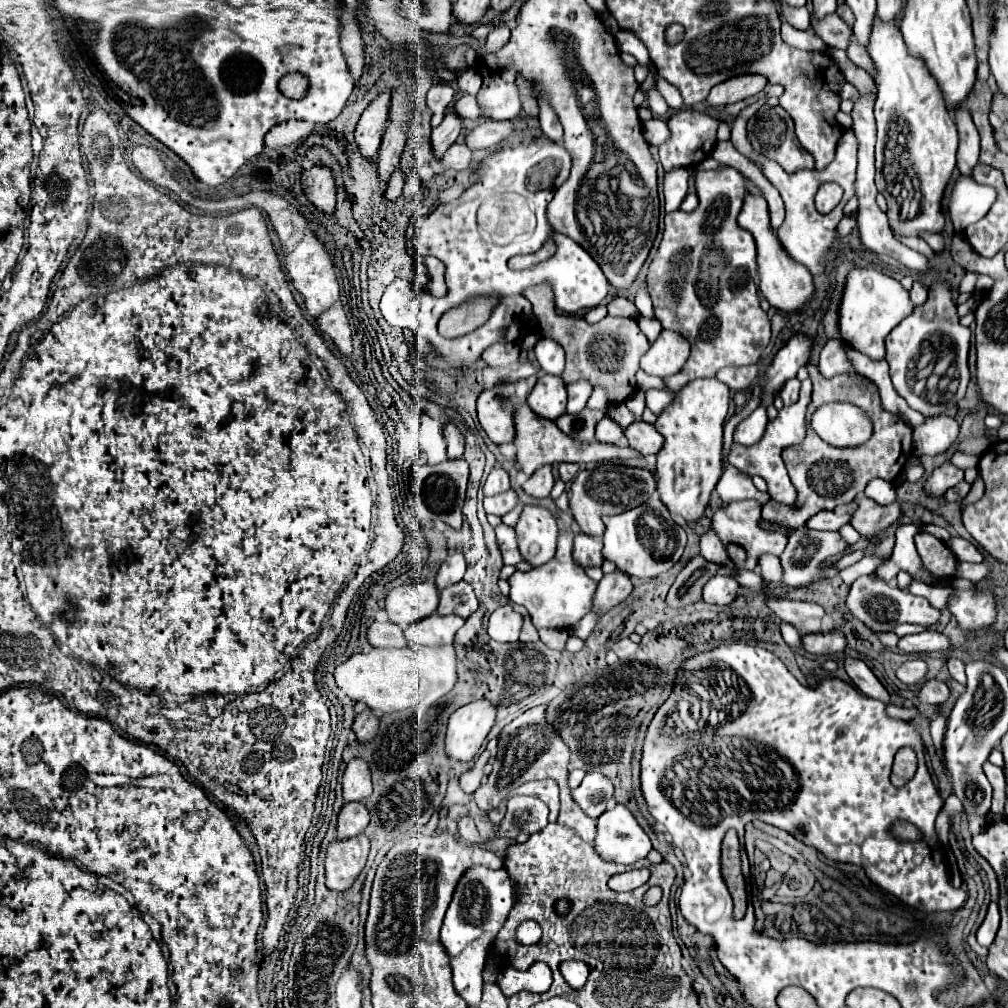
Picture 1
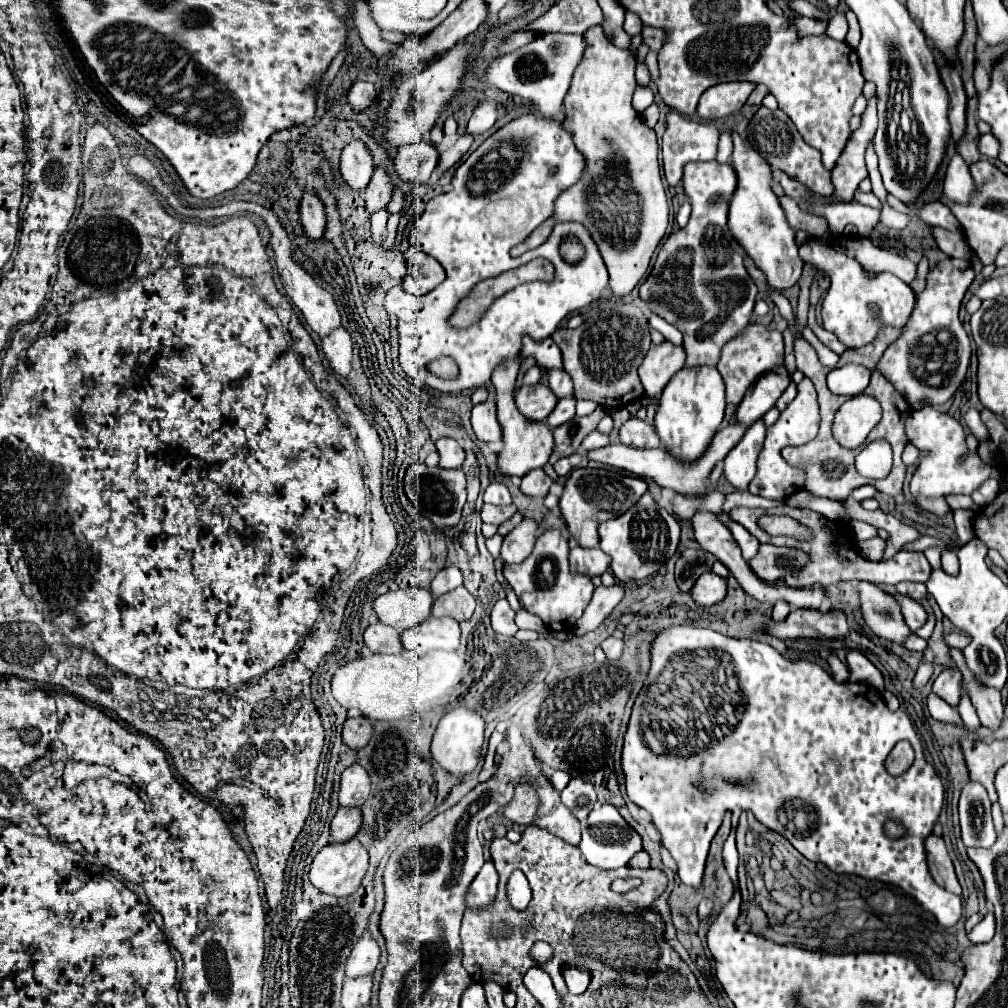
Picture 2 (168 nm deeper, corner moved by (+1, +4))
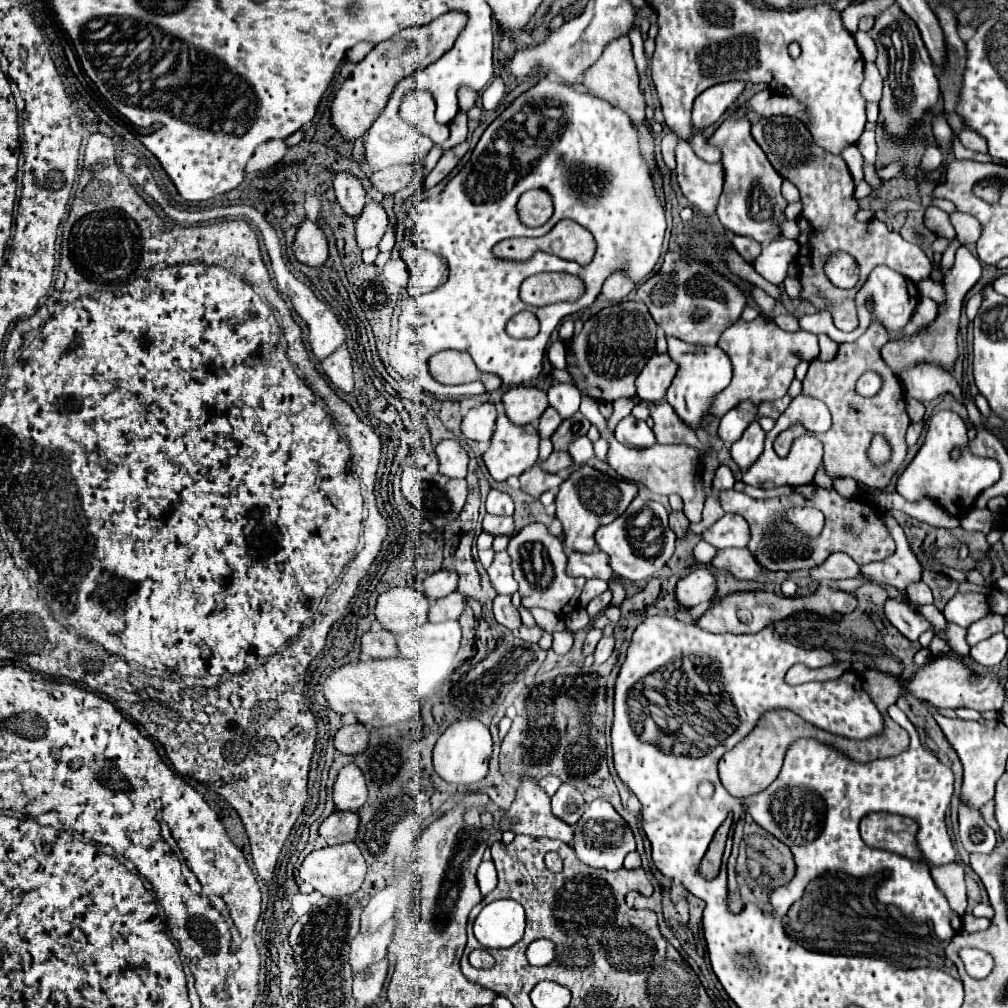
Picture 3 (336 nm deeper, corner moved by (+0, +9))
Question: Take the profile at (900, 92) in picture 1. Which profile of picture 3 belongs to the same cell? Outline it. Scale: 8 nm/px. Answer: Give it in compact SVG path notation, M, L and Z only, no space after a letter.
M898 5L888 7L880 17L876 17L876 23L874 23L870 35L878 47L876 65L884 79L884 95L880 101L880 119L884 121L884 127L890 135L908 137L912 125L940 97L940 87L938 87L938 79L932 69L932 59L928 57L928 51L918 37L916 23L912 19L908 19L908 15L902 13L902 9Z

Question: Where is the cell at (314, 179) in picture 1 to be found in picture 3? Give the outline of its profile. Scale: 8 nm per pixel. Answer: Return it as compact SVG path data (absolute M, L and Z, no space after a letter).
M306 219L300 225L292 249L294 249L296 261L302 265L308 265L308 267L322 267L328 259L326 237L324 237L322 229L310 219Z

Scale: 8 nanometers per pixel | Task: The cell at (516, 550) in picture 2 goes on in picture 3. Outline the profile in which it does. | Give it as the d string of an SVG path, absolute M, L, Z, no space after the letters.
M506 551L496 553L494 563L488 567L488 575L490 575L490 583L498 595L512 595L518 591L518 583L512 577L510 557Z

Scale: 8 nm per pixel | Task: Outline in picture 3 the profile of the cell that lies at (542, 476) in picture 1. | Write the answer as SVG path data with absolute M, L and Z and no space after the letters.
M534 465L532 469L528 469L526 473L520 475L520 489L532 497L540 497L544 491L556 489L560 483L562 483L562 479L558 475L546 473L538 465Z

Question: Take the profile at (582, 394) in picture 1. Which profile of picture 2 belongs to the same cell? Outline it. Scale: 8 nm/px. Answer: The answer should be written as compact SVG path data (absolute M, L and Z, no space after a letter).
M569 396L567 400L559 400L559 404L553 410L553 414L549 414L549 418L545 422L551 428L557 428L557 426L569 422L575 416L575 404L577 404L577 398L575 396Z

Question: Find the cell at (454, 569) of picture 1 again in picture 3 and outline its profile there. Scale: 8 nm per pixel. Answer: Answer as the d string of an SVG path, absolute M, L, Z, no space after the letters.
M440 569L432 575L428 575L424 579L424 595L428 599L440 599L440 597L446 597L450 595L458 585L458 575L454 571L446 571L446 569Z

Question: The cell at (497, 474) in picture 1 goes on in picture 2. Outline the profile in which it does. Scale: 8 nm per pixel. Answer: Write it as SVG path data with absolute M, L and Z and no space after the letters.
M491 480L491 484L487 486L485 494L483 494L483 500L489 502L489 504L511 504L511 494L509 494L509 488L503 484L503 482L495 482Z

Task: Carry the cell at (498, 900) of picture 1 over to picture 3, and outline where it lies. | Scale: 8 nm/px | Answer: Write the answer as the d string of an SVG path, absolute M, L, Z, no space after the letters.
M482 861L480 867L478 867L476 877L478 877L478 885L480 885L482 895L488 895L496 887L496 881L498 881L496 879L496 867L494 867L494 863L492 861Z

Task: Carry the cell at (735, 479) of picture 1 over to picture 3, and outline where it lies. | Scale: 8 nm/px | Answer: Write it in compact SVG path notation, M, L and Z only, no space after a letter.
M752 421L748 425L748 429L744 431L744 435L732 445L732 459L740 465L742 471L746 471L746 467L750 467L750 463L754 463L762 449L764 449L764 429L760 427L758 421Z

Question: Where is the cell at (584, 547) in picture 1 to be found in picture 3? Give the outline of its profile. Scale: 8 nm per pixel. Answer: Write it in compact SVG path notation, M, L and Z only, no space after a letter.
M574 551L568 557L566 573L570 577L584 577L584 579L592 579L592 577L598 577L604 581L612 579L612 571L610 571L606 553L602 553L602 551L594 551L594 553Z

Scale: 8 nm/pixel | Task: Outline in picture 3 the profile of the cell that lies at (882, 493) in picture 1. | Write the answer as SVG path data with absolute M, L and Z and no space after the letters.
M834 479L832 485L844 497L858 497L858 483L854 479Z

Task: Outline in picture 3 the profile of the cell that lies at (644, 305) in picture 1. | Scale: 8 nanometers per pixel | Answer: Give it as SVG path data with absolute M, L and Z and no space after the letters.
M674 337L668 339L668 355L676 361L678 371L676 371L672 385L668 387L666 401L674 407L674 411L686 425L698 427L706 419L708 407L712 405L712 399L716 397L716 393L720 393L724 387L728 387L728 383L732 379L730 357L718 345L694 347L694 345L688 345Z

